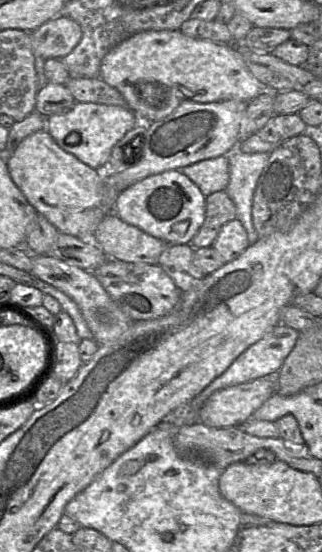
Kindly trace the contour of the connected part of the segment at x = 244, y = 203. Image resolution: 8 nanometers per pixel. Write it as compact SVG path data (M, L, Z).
M234 150L227 155L230 179L224 190L236 207L236 219L244 226L250 245L260 237L253 225L252 206L258 179L266 166L270 153L246 154Z

